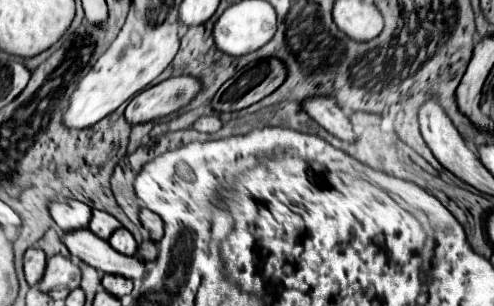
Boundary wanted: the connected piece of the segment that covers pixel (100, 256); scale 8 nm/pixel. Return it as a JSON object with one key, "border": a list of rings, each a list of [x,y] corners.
{"border":[[[88,228],[66,234],[64,242],[72,256],[78,256],[82,262],[104,274],[118,274],[130,280],[140,280],[144,274],[144,262],[140,262],[138,256],[118,254],[108,242],[94,238]]]}

